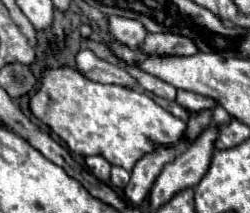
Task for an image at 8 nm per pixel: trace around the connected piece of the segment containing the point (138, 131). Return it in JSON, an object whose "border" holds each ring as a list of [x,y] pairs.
{"border":[[[58,67],[42,73],[38,91],[30,97],[30,111],[48,125],[72,153],[102,155],[112,165],[132,171],[134,163],[154,143],[176,145],[186,129],[186,123],[170,115],[154,103],[144,91],[126,89],[120,85],[102,85],[86,79],[78,69]]]}

